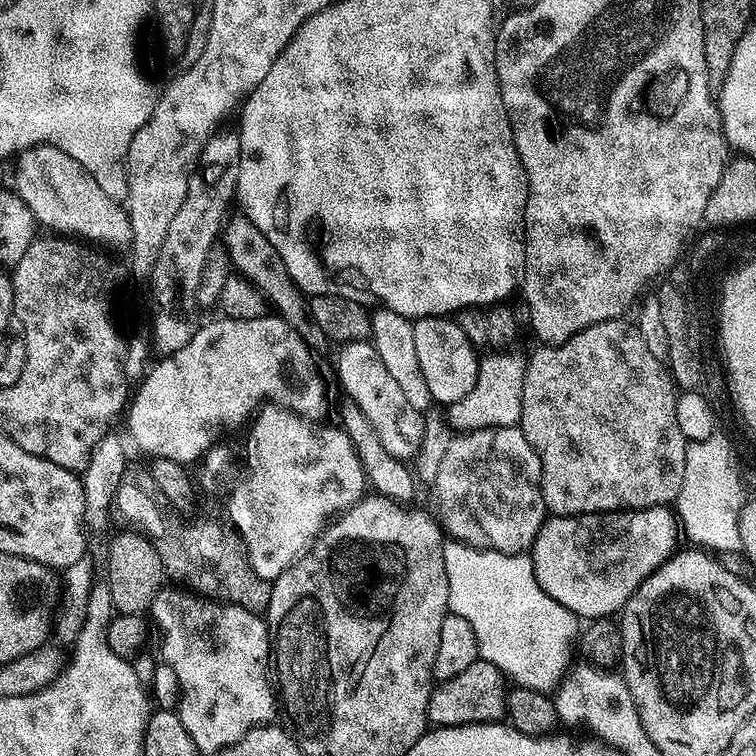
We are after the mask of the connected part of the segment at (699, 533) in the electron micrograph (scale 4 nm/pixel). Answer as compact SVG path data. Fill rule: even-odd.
M704 440L687 445L684 473L674 501L674 512L683 535L685 532L692 543L689 545L716 554L741 549L736 518L746 496L740 493L738 473L737 466L729 461L725 441Z

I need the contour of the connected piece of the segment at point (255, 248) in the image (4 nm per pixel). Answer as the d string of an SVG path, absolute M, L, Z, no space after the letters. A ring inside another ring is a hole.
M243 218L229 219L226 224L226 247L233 269L252 281L269 305L301 335L311 349L317 350L326 344L326 337L322 334L322 330L311 318L305 293L301 292L300 287L290 278L290 274L286 270L286 262L282 262L282 258L278 258L278 250L274 250L274 246L270 246L266 234L262 234L262 230L258 230L258 226L254 226L254 222Z

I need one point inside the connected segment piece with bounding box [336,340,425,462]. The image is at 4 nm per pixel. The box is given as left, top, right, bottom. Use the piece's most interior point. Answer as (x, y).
(400, 427)

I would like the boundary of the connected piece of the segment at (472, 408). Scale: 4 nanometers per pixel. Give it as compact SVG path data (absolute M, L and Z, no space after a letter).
M492 350L489 356L479 357L478 378L474 390L466 394L458 404L447 405L446 420L459 433L476 431L479 428L506 428L520 423L522 414L522 382L526 374L526 360L513 350Z

